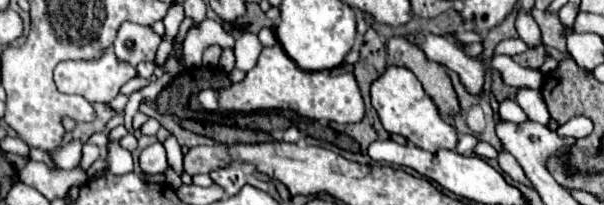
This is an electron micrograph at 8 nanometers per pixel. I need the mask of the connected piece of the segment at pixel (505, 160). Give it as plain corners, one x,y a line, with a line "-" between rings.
501,150
501,154
499,154
499,166
503,168
503,172
507,172
515,182
521,182
521,184
527,184
527,186
531,186
529,184
529,180
527,180
527,176
523,174
523,170
521,170
521,166
517,164
517,160
507,152
507,150

